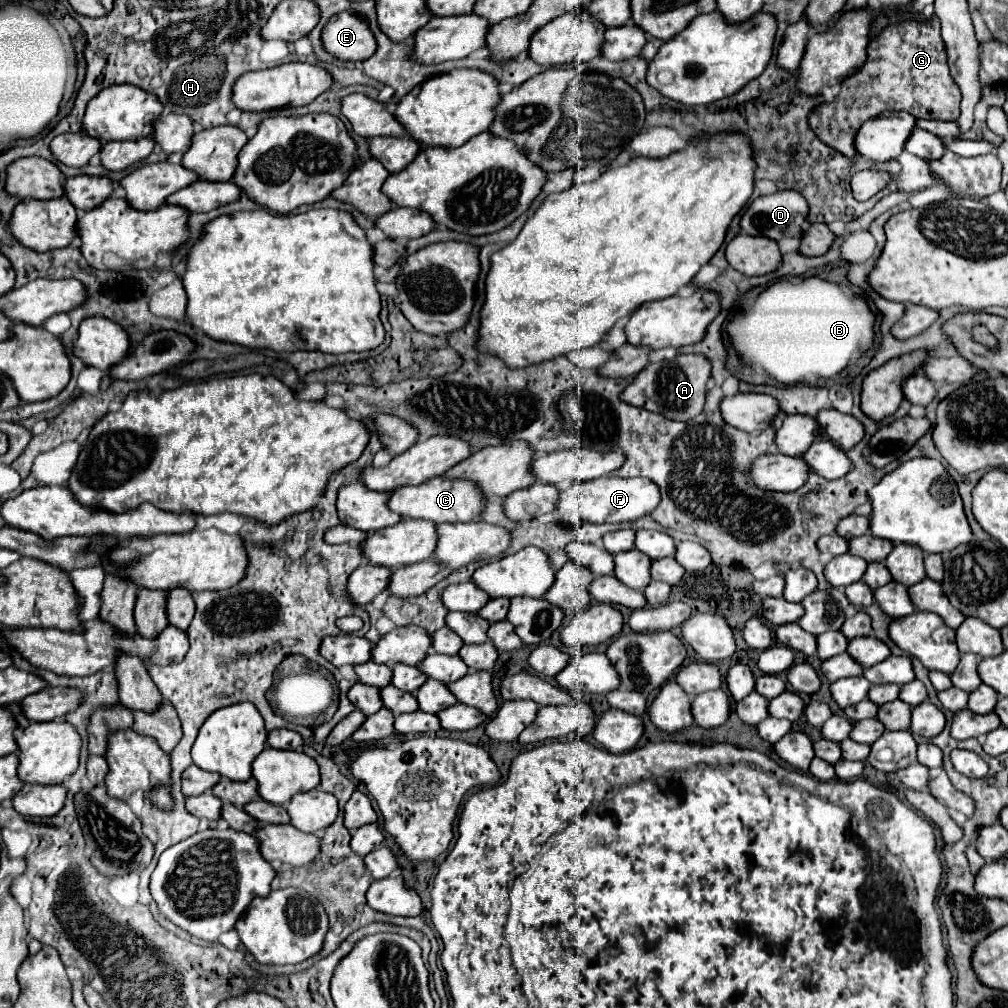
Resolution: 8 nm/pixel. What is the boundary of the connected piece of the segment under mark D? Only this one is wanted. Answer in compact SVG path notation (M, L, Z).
M781 190L755 198L741 216L741 228L749 236L767 236L781 240L785 236L801 238L801 224L807 220L807 202L795 190Z

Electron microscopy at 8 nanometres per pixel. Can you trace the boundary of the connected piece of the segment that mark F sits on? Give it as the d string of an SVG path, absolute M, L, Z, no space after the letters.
M601 476L589 482L575 482L567 490L559 492L555 522L565 526L575 526L577 520L603 524L603 522L633 522L649 514L661 500L659 488L647 478L619 478L619 476Z

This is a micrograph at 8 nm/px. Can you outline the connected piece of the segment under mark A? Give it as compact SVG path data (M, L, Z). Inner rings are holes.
M681 354L675 360L661 360L647 364L635 378L633 382L621 392L621 400L645 408L649 412L661 414L669 420L681 420L687 422L701 414L703 404L705 404L705 384L711 376L711 364L705 356L701 354Z

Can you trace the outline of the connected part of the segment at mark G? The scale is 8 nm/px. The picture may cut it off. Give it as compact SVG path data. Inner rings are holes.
M933 16L929 22L897 22L887 26L877 38L867 46L867 62L853 76L843 80L841 94L831 102L819 106L809 124L813 132L831 148L853 158L857 128L869 118L879 116L885 110L903 110L915 118L927 120L955 120L959 116L961 92L949 74L947 50L941 38L939 20ZM897 58L897 62L889 62Z

